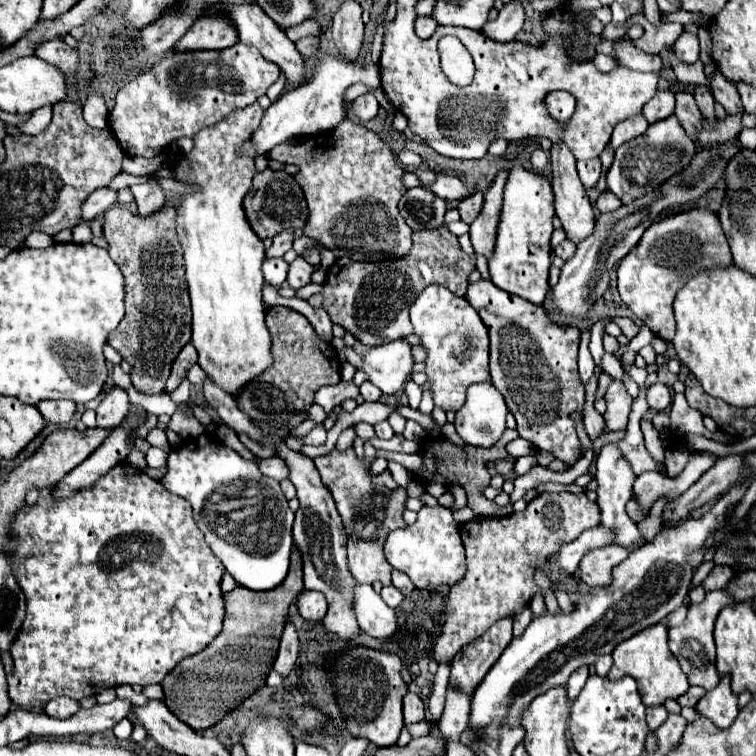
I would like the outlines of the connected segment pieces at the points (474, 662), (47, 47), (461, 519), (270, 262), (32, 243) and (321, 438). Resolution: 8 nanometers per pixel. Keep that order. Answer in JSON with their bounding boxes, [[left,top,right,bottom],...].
[[451,617,513,693],[35,41,77,73],[453,507,481,525],[263,259,287,287],[25,233,53,249],[301,423,325,445]]

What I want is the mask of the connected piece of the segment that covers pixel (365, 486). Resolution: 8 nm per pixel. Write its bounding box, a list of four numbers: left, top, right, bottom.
[313,449,405,583]

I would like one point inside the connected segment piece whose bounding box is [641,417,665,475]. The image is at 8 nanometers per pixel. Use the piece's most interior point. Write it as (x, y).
(654, 445)

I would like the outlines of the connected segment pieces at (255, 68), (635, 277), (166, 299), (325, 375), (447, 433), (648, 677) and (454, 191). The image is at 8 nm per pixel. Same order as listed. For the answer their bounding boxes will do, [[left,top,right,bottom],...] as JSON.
[[109,43,277,157],[617,209,733,341],[103,205,191,395],[235,307,339,431],[442,422,465,448],[607,625,689,705],[421,173,469,201]]

